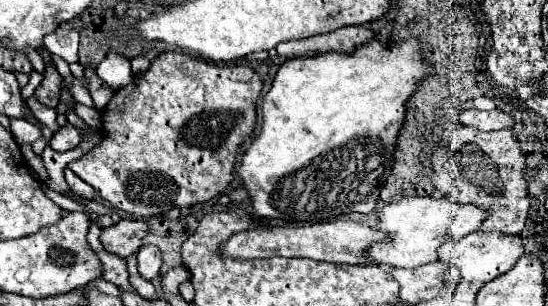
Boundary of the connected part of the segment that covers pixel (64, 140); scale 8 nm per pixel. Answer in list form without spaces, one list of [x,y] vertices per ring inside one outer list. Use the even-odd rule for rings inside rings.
[[[74,125],[62,127],[62,129],[56,131],[56,133],[52,135],[52,139],[50,139],[50,147],[52,147],[54,151],[60,151],[60,153],[74,149],[78,143],[80,143],[80,133],[78,133],[78,129],[76,129]]]

